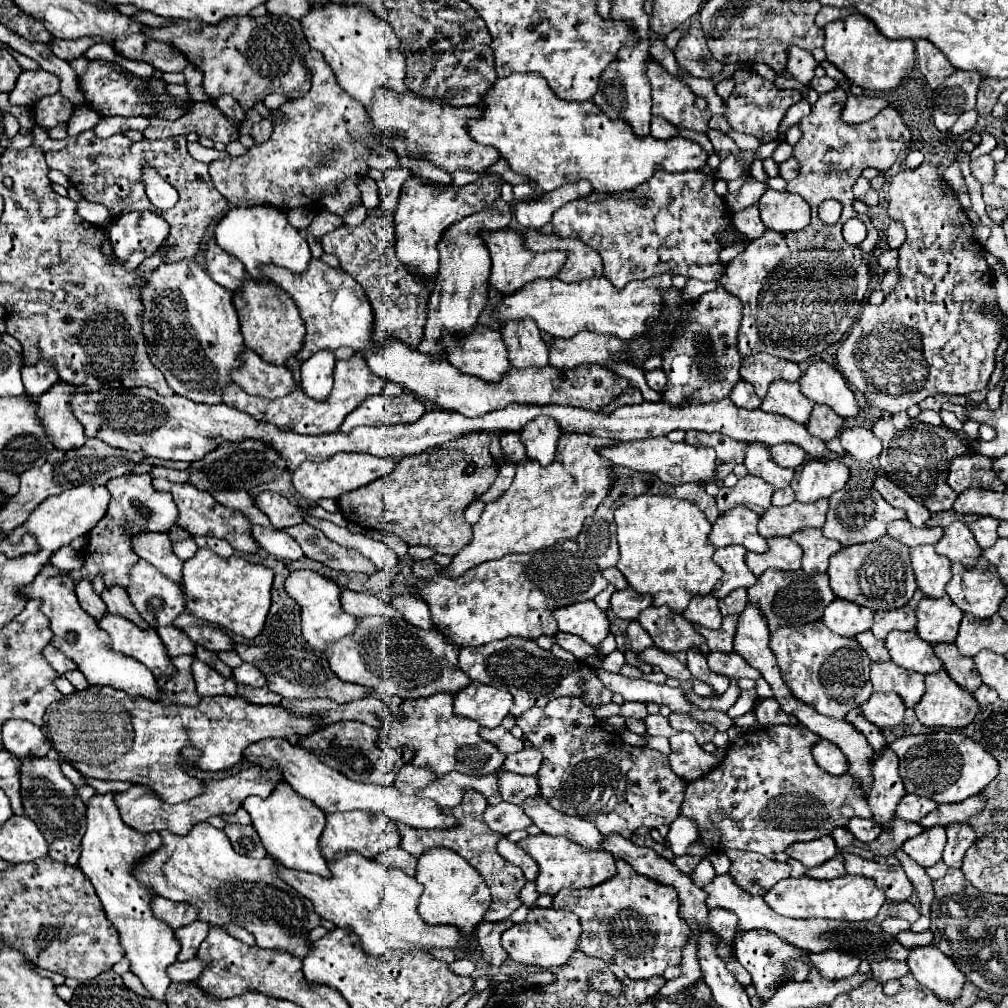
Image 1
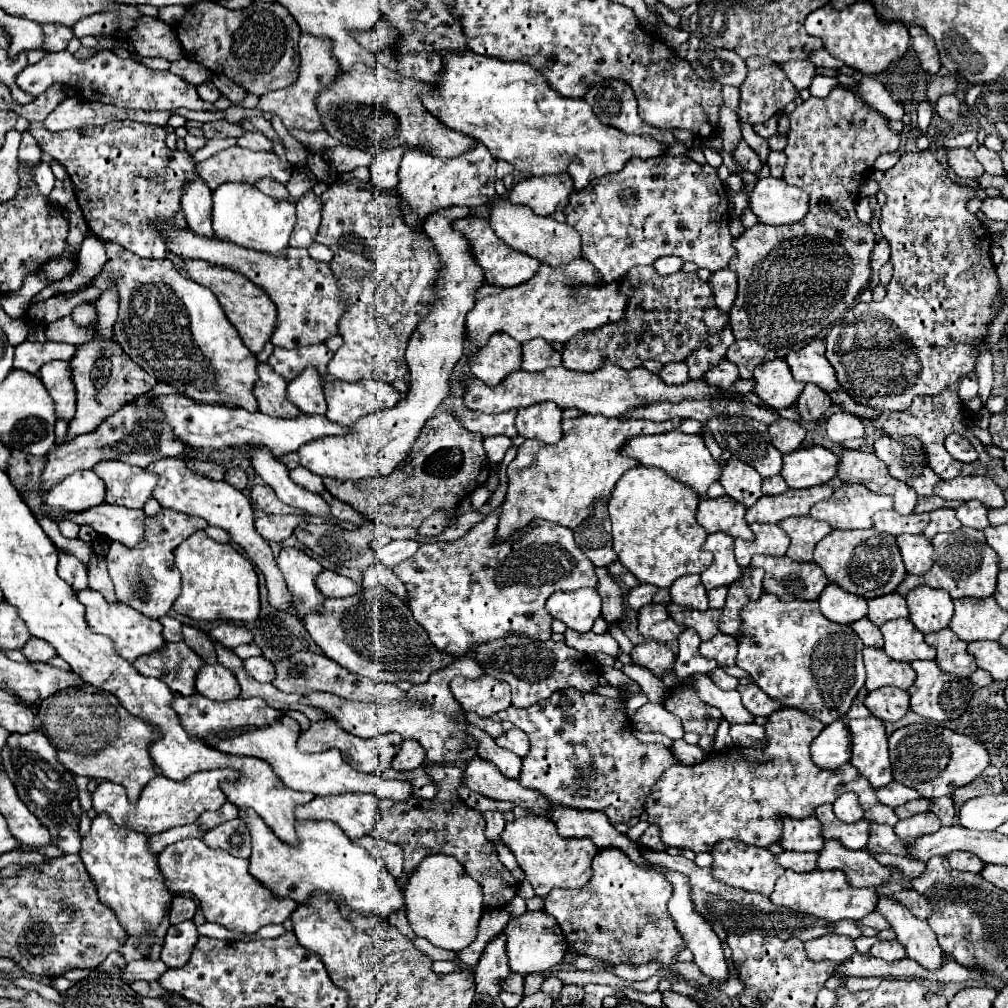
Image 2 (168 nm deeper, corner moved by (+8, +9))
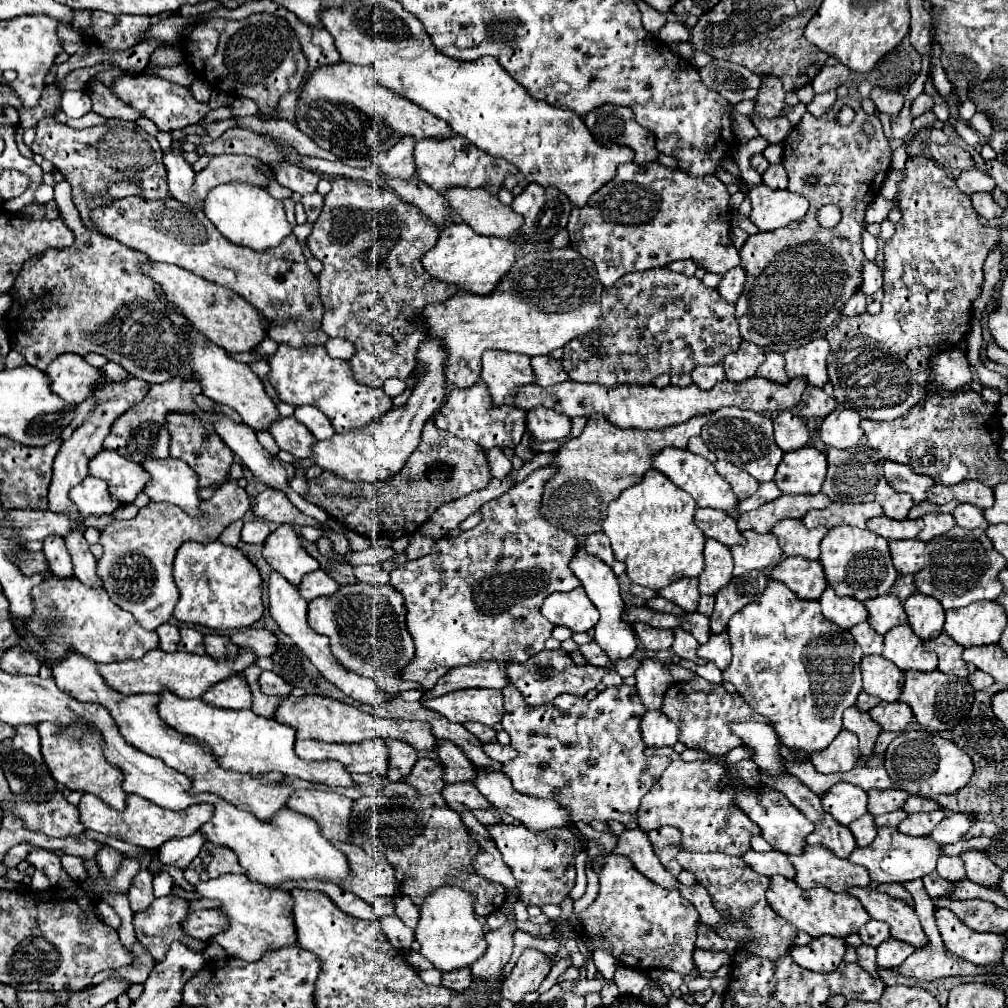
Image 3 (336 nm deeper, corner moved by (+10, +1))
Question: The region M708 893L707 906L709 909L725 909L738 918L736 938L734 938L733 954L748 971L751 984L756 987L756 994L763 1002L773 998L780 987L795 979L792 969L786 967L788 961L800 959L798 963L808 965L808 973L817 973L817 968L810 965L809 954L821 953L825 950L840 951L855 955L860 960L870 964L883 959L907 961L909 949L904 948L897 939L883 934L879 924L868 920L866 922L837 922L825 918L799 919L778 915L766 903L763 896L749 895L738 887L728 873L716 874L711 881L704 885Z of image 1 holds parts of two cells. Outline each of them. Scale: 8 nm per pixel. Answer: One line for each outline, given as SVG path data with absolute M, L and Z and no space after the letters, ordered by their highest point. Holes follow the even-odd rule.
M728 873L716 874L711 881L704 885L704 891L708 893L707 906L709 909L725 909L738 918L736 934L743 931L767 931L777 935L782 941L789 943L797 949L808 951L809 954L821 953L825 950L840 951L855 955L860 960L870 964L883 961L883 959L897 959L907 961L909 949L904 948L897 939L883 934L879 924L868 920L866 922L837 922L825 918L799 919L778 915L766 903L763 896L749 895L738 887Z
M751 930L737 933L735 936L733 954L735 954L736 959L741 963L742 967L750 974L751 984L756 987L756 994L762 998L763 1002L773 998L780 987L785 986L786 983L795 979L793 969L792 975L790 975L790 969L786 967L788 961L800 959L798 963L810 966L808 967L808 973L817 973L817 968L810 965L808 951L803 951L789 945L789 943L782 941L777 935L770 934L767 931Z

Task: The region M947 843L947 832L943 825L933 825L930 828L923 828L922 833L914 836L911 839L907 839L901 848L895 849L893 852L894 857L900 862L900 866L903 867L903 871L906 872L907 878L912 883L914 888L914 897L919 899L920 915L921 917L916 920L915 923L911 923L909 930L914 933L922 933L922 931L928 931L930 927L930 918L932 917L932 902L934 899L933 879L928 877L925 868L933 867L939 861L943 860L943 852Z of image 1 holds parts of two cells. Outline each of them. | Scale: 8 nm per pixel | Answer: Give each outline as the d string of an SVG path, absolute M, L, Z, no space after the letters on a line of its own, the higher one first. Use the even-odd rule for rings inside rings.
M933 825L930 828L923 828L921 834L907 839L901 848L918 865L928 868L943 860L946 843L947 832L945 826Z
M902 848L895 849L893 855L900 862L899 865L903 867L903 871L906 872L907 878L912 883L915 892L914 897L920 900L918 908L921 917L915 923L910 924L909 930L914 931L914 933L928 931L935 894L932 886L933 879L928 877L925 867L918 865Z

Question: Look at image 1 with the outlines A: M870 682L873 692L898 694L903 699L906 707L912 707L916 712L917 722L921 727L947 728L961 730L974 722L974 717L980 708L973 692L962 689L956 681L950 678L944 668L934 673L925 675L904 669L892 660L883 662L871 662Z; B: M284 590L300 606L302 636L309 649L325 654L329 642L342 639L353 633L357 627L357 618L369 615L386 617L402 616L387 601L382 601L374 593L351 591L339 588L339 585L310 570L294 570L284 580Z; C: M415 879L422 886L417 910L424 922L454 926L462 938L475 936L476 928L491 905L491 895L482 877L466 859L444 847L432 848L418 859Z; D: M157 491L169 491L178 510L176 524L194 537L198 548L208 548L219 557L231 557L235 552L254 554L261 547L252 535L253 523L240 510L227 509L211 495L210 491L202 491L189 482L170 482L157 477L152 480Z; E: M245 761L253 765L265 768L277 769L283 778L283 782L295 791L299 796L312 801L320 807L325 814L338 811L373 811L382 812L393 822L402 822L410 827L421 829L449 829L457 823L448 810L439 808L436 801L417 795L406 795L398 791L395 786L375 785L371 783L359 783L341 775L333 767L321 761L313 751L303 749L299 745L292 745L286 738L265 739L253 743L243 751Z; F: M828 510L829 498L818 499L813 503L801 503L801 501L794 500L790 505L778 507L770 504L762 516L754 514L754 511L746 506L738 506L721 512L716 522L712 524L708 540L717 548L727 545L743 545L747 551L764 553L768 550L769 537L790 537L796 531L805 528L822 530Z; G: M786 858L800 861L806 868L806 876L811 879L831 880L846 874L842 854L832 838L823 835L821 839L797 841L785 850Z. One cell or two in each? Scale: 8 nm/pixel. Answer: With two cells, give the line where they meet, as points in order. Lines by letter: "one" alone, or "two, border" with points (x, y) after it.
A: two, border (925, 676), (924, 691), (913, 707)
B: two, border (340, 589), (339, 602), (341, 606), (356, 618)
C: one
D: two, border (194, 538), (197, 535), (217, 536), (223, 538), (235, 551)
E: one
F: two, border (760, 516), (756, 530), (766, 540)
G: two, border (838, 853), (827, 861), (806, 869)

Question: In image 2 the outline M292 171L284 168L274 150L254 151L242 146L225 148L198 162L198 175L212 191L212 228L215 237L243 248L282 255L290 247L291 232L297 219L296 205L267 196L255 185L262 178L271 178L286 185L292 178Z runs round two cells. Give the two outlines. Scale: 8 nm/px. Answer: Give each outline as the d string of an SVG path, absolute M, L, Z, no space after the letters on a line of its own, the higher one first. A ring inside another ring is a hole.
M232 146L225 148L212 154L206 160L197 163L197 172L201 180L203 180L210 188L210 191L216 190L221 184L228 182L244 183L246 185L256 185L258 180L262 178L271 178L280 184L288 184L288 180L292 178L293 170L284 168L278 154L274 150L254 151L242 146Z
M234 182L221 184L213 190L212 201L212 228L219 240L273 255L282 255L284 250L289 249L297 219L294 203L267 196L255 185Z

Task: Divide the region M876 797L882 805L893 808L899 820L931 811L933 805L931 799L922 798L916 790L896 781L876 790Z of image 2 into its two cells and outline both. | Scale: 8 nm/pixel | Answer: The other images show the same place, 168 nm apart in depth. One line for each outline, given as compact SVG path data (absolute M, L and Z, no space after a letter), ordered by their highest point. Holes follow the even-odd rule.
M892 781L887 786L880 788L880 790L876 790L876 797L879 802L882 802L882 805L893 808L894 811L907 802L921 798L916 790L896 781Z
M921 797L907 802L904 806L899 806L895 812L899 820L904 820L911 818L911 816L916 816L926 811L931 811L932 805L933 801L931 799L924 799Z

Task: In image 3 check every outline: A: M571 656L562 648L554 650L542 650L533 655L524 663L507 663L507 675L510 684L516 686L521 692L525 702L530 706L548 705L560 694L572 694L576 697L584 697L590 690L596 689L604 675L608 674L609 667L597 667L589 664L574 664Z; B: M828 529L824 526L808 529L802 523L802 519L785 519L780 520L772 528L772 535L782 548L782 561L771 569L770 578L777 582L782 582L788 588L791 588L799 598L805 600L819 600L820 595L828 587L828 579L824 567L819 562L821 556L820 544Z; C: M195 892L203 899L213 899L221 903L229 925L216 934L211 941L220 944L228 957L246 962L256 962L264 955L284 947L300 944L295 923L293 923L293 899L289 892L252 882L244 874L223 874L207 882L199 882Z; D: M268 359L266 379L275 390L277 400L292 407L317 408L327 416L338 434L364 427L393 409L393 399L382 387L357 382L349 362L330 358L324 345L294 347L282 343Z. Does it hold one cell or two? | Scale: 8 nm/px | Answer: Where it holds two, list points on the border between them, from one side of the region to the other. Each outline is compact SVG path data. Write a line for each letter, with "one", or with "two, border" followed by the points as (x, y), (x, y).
A: one
B: two, border (783, 559), (788, 556), (798, 555), (807, 559), (818, 560)
C: one
D: one

